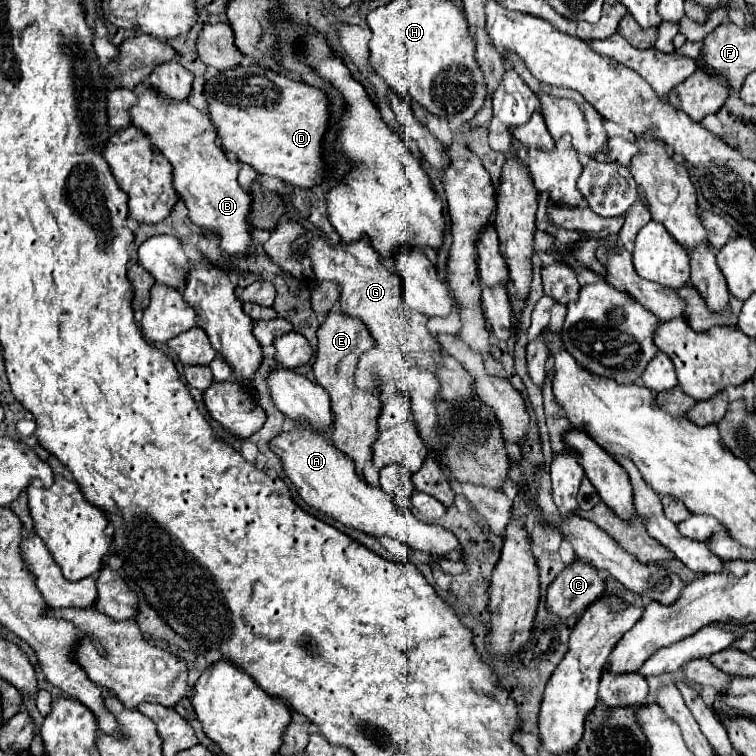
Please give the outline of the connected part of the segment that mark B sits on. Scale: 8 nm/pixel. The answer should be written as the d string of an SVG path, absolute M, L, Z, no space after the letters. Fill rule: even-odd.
M152 88L138 94L138 104L130 114L134 126L146 132L150 142L174 166L174 186L188 206L190 220L204 230L216 232L222 252L248 258L252 254L252 224L248 222L252 198L238 184L238 164L216 142L216 126L188 102L168 104Z

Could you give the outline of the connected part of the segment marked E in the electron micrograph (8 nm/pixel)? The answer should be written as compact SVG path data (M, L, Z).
M334 310L330 312L322 326L318 328L318 354L316 362L312 366L312 372L316 376L316 382L330 394L332 412L334 412L334 428L332 428L332 442L338 450L346 452L356 462L356 472L362 476L364 462L372 458L372 442L378 438L378 416L382 410L382 402L376 396L376 390L360 390L354 384L354 372L358 356L364 350L374 348L374 340L366 328L364 322L344 316L342 312Z

